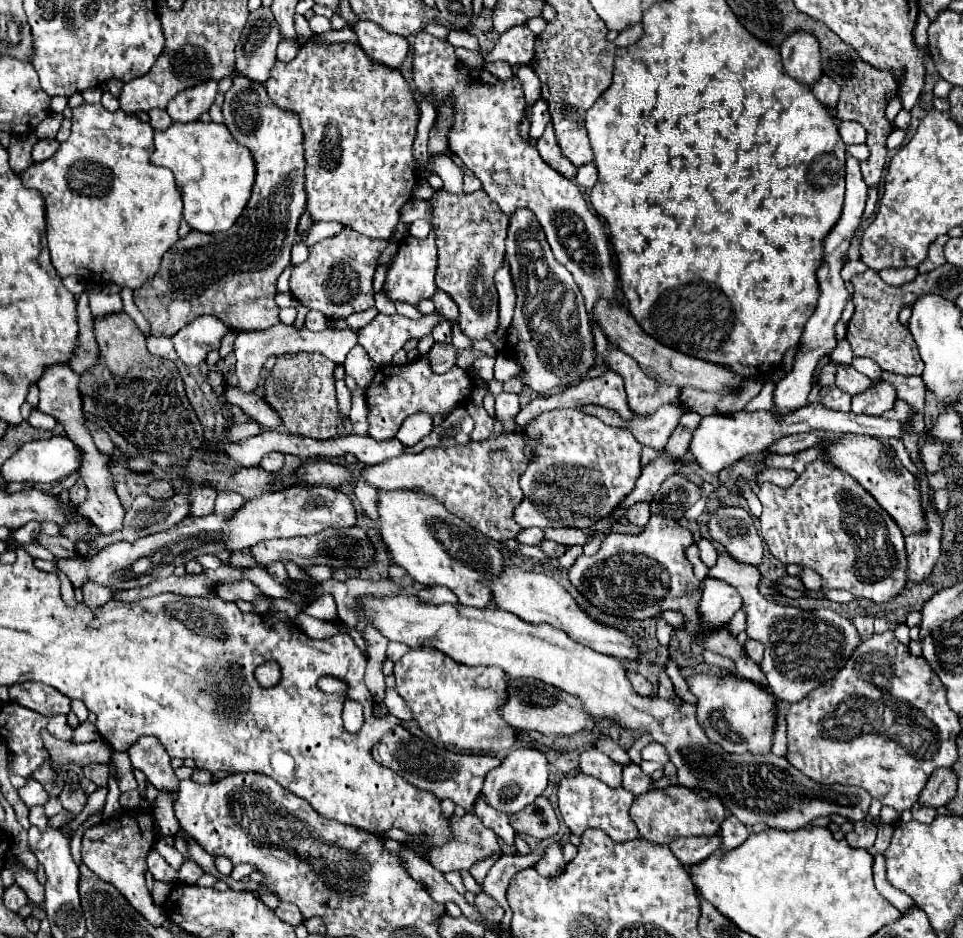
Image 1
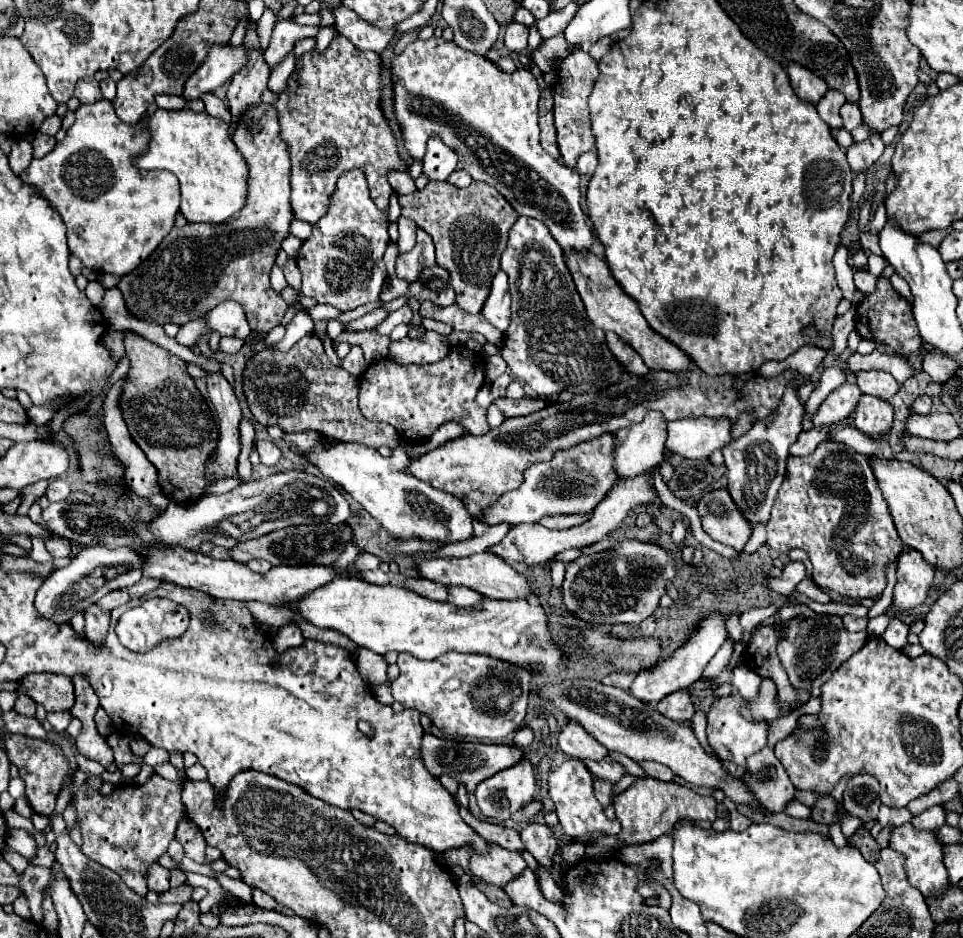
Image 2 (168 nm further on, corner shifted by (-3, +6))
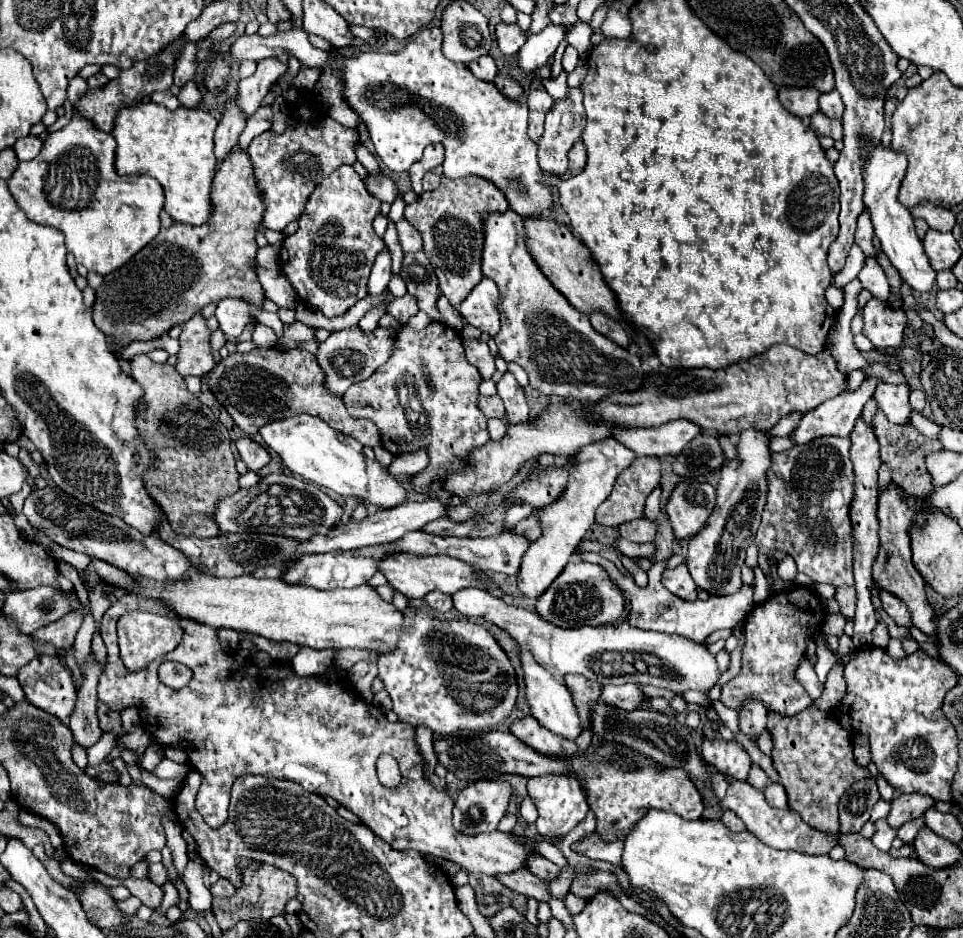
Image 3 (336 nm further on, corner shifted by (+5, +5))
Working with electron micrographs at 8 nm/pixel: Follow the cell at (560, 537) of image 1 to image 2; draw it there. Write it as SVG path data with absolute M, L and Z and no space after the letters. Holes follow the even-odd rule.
M545 516L545 520L539 520L543 526L551 528L551 530L563 530L563 528L571 528L577 524L583 524L589 516Z

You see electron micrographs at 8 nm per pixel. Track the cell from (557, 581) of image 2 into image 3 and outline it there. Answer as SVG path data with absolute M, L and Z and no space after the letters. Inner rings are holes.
M469 587L461 589L453 595L455 609L465 617L483 617L489 623L509 631L509 635L525 649L529 649L535 657L535 661L545 667L549 673L553 673L557 679L563 679L567 673L579 673L585 675L591 681L597 681L599 685L611 685L611 683L645 683L669 689L673 693L685 693L687 689L695 689L701 693L711 691L711 687L719 681L721 673L717 667L715 657L707 651L703 643L689 641L681 635L669 635L669 633L657 633L657 631L643 631L637 627L631 627L627 621L619 627L581 627L581 629L557 629L555 625L549 625L537 617L533 611L525 611L515 605L507 605L503 599L493 599L487 591Z

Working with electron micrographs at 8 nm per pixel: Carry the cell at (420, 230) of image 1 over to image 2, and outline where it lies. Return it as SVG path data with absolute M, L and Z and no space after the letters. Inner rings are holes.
M401 216L399 222L397 222L397 226L399 226L399 244L397 244L397 248L403 254L403 252L407 252L407 250L411 250L415 246L415 240L417 240L417 224L413 220Z

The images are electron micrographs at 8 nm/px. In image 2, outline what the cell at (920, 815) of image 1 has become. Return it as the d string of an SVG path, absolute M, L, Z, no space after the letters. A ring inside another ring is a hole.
M933 806L933 808L921 812L919 816L915 816L911 824L919 830L937 830L945 824L945 810L943 810L943 806Z

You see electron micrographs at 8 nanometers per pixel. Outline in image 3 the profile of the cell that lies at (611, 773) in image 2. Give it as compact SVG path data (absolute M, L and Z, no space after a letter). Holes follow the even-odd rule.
M525 715L517 719L515 723L509 725L509 731L517 735L517 739L525 741L539 753L549 753L549 755L575 755L579 753L579 747L573 741L567 741L565 737L559 737L545 729L543 725L537 723L533 715Z

